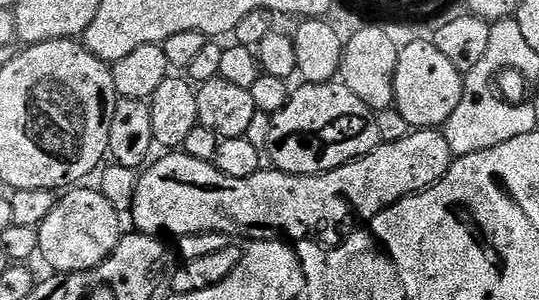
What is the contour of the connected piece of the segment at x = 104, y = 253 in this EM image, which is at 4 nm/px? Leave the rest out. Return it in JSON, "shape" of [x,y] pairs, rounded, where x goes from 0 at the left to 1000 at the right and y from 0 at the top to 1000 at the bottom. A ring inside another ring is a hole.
{"shape":[[[134,623],[106,667],[104,683],[71,753],[74,770],[72,853],[104,910],[167,903],[197,867],[219,823],[226,787],[226,710],[197,663],[184,627]]]}

